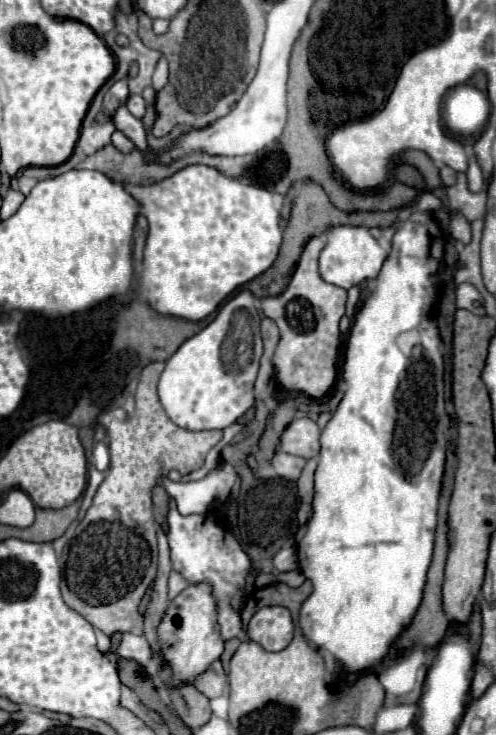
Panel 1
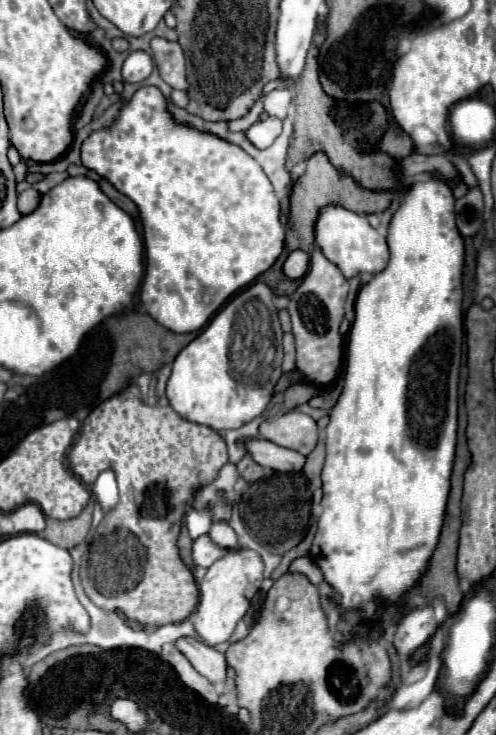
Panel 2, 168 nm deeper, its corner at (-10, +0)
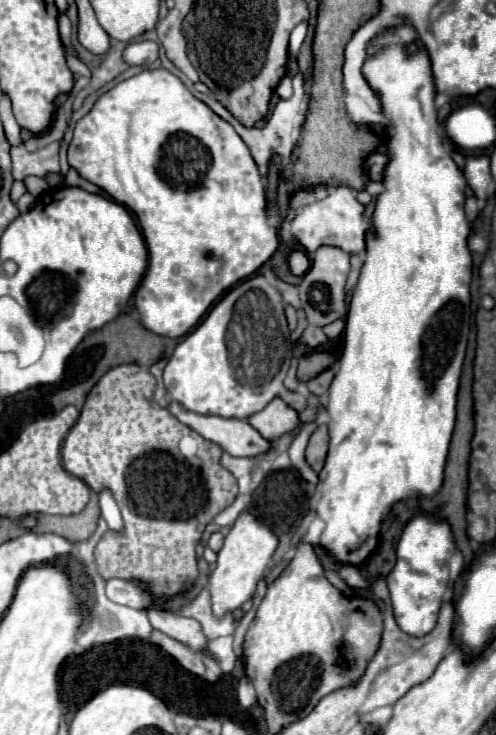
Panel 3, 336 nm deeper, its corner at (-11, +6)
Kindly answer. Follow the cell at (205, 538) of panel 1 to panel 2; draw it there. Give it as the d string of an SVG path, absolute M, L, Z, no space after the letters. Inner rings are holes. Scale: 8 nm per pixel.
M204 534L204 536L200 536L200 538L196 538L192 542L192 560L194 560L194 566L210 568L216 560L226 556L228 552L232 552L232 550L214 544L208 534Z

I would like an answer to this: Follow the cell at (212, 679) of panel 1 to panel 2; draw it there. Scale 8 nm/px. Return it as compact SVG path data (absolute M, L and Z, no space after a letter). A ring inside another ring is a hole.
M180 638L176 642L180 652L190 660L190 664L212 684L224 684L226 682L226 658L222 652L214 648L206 648L200 640L196 638Z

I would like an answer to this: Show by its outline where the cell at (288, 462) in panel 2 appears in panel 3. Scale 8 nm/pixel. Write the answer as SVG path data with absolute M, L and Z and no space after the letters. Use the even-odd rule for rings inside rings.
M171 400L167 410L185 426L201 434L203 438L221 446L223 452L231 456L259 456L267 452L271 446L261 434L245 420L237 418L221 418L221 416L203 416L189 412L179 402Z

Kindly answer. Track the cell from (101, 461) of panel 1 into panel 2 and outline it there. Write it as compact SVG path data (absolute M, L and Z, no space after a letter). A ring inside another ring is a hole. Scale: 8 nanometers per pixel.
M110 468L104 470L98 476L98 480L94 482L92 494L100 502L100 506L102 506L104 512L108 512L110 508L114 508L114 504L118 502L118 488L116 488L116 474Z

